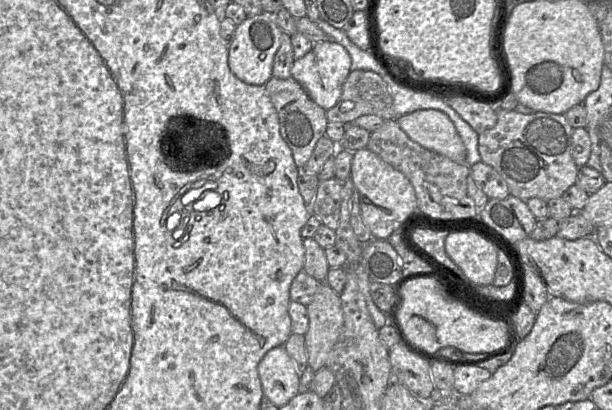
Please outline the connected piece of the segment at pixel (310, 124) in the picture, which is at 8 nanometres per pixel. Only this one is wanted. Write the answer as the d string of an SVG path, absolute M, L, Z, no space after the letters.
M271 77L265 84L265 89L277 111L280 134L290 147L296 166L299 170L303 170L317 141L326 133L328 125L326 110L317 105L292 77L288 79Z

